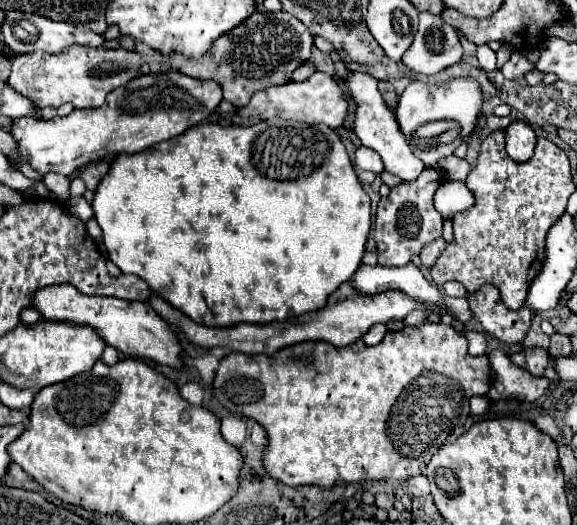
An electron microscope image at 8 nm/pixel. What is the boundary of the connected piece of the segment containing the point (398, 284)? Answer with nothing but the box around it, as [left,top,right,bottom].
[352,262,444,306]

